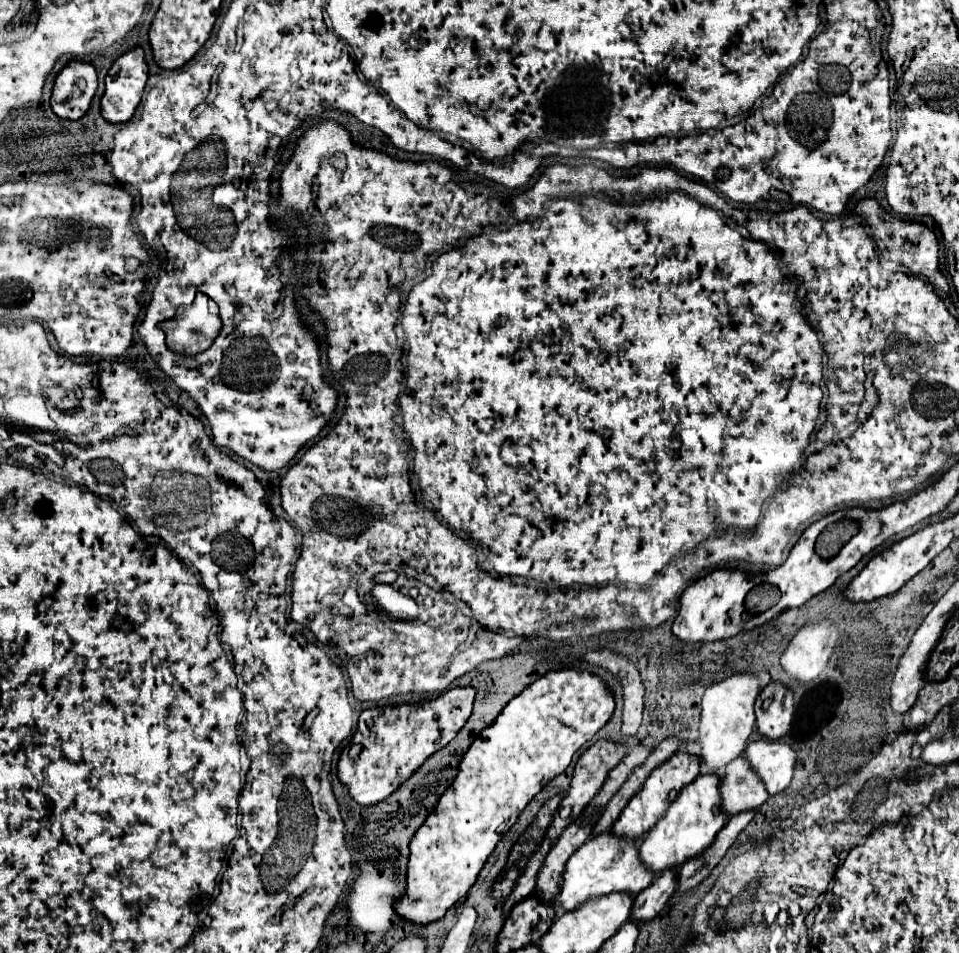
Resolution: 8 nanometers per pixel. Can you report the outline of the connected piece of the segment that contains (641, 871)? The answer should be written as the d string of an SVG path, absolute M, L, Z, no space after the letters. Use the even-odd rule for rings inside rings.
M601 833L587 843L583 843L567 861L565 871L561 875L559 893L553 899L553 907L557 911L575 911L591 897L603 897L611 893L629 893L637 895L655 879L651 871L643 867L637 857L637 845L631 839L617 839L609 833Z

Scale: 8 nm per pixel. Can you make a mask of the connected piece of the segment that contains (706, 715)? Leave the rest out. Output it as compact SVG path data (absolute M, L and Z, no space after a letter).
M737 673L705 691L697 737L697 743L701 745L701 753L697 755L699 775L719 775L727 767L727 763L731 763L731 759L737 759L743 753L755 727L753 705L759 691L759 681L747 673Z

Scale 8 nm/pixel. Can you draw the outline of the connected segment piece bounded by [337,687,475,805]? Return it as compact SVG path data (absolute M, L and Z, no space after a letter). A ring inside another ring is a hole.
M455 687L441 693L437 699L419 705L395 705L363 711L359 727L351 739L353 745L361 745L361 751L355 759L341 757L337 763L337 777L349 789L351 799L359 805L375 805L387 799L425 763L427 757L445 747L453 735L457 735L471 715L473 697L473 687Z

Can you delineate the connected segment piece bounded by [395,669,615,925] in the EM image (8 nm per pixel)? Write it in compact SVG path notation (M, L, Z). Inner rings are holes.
M575 669L551 671L531 683L521 695L511 699L495 719L495 723L485 727L481 735L471 743L469 751L459 763L453 785L441 795L423 827L415 831L409 843L411 853L407 865L407 887L405 895L395 901L395 913L413 925L429 925L441 919L455 901L465 897L487 857L493 853L503 833L517 821L523 807L553 777L561 775L567 769L575 751L585 741L591 741L595 737L595 733L611 719L613 709L613 693L605 687L605 683L587 671L579 673Z

